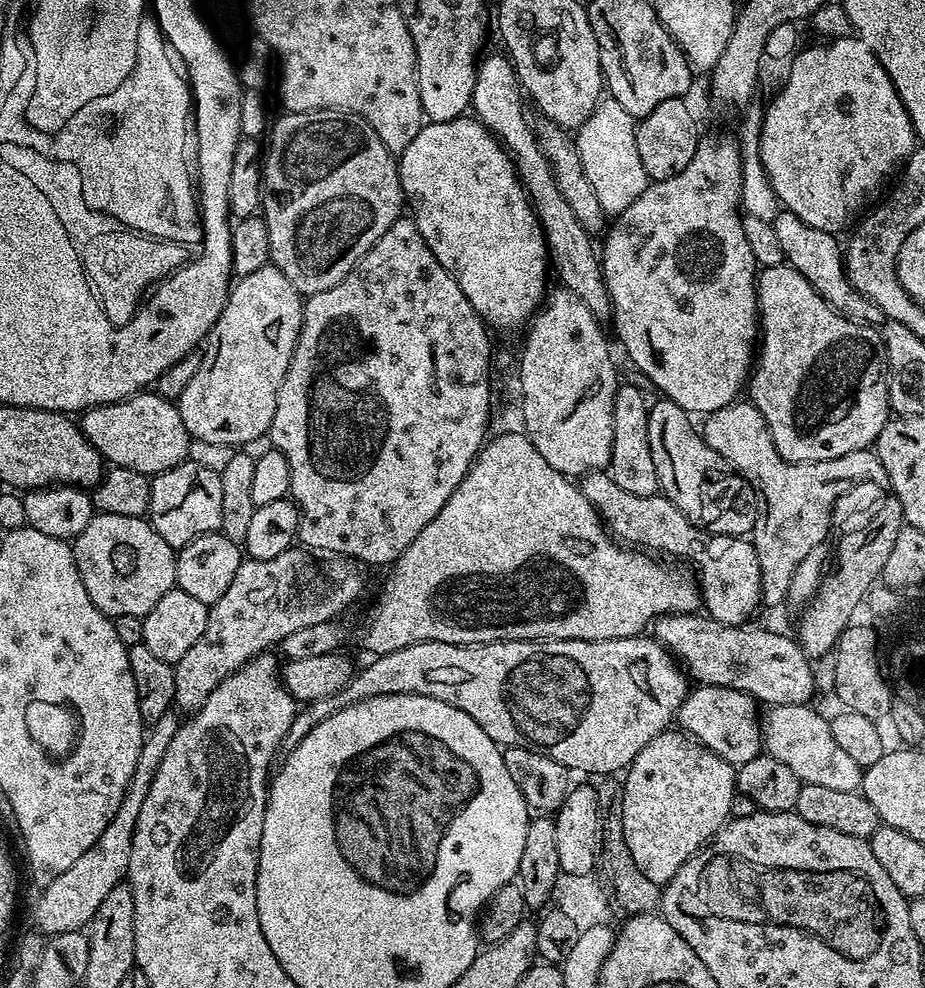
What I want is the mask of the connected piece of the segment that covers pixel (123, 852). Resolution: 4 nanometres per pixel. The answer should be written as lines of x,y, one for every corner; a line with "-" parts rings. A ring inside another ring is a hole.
169,710
158,718
158,722
147,725
142,742
142,750
138,754
138,766
134,766
134,774
124,791
122,802
110,818
110,826
102,830
98,842
66,870
66,874
58,874
49,884
43,885
40,897
36,900
36,909
32,916
36,919
35,927
41,933
49,937
58,936
62,932
79,932
85,926
91,924
98,906
102,906
102,898
114,890
114,886
125,883
128,867
130,866
130,842
134,840
134,825
138,822
138,813
142,810
142,802
146,802
146,794
150,790
150,782
154,780
154,774
158,766
162,764
162,757
166,755
166,746
178,734
182,723
179,711

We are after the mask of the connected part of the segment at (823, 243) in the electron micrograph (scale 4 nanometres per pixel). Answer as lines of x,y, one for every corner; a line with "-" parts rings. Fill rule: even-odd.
781,210
776,215
775,220
772,221
772,226
778,236
778,245
782,248
785,261
791,264
794,270
798,270
798,274
802,274
802,278
806,278
806,282
810,282
810,286
814,286
814,290
818,290
820,297
834,311
845,316
850,322
873,326
884,323
886,317
881,308
873,300
863,296
850,282
848,269
844,266
841,241
839,244
836,241
839,239
833,233
812,229
806,222
802,222
802,219
787,210

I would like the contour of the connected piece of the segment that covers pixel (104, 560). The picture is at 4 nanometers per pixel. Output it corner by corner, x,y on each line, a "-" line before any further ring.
93,515
90,526
72,544
72,553
90,602
109,618
122,614
143,618
176,582
176,552
147,519
138,516

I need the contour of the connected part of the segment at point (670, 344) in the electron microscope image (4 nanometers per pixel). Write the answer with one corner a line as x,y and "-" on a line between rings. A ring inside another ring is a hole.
701,135
698,146
694,150
694,158
690,158
690,166
682,170
682,174
674,174
674,178
666,178
649,183
648,188
636,202
615,217
607,225
603,237
602,267
604,281
612,299
611,327
616,327
616,336
624,347
632,364
663,394
678,406
682,406
690,414
707,414
714,410
722,410
722,406
737,403
736,396
745,391
746,381
754,367
754,349
758,344
758,313
756,310
756,278
758,265
750,243
746,240
743,229
744,216
740,207
740,191
742,190
742,166
740,165
740,145
728,136

